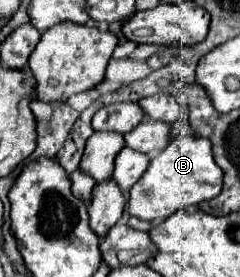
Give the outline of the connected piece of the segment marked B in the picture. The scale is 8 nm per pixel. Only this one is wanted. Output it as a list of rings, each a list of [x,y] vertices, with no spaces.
[[[194,135],[176,137],[162,153],[158,153],[150,161],[150,167],[138,179],[138,183],[132,185],[126,213],[142,221],[168,219],[178,209],[198,205],[200,201],[210,201],[212,197],[216,197],[222,191],[222,177],[224,171],[220,171],[214,161],[210,139]]]

